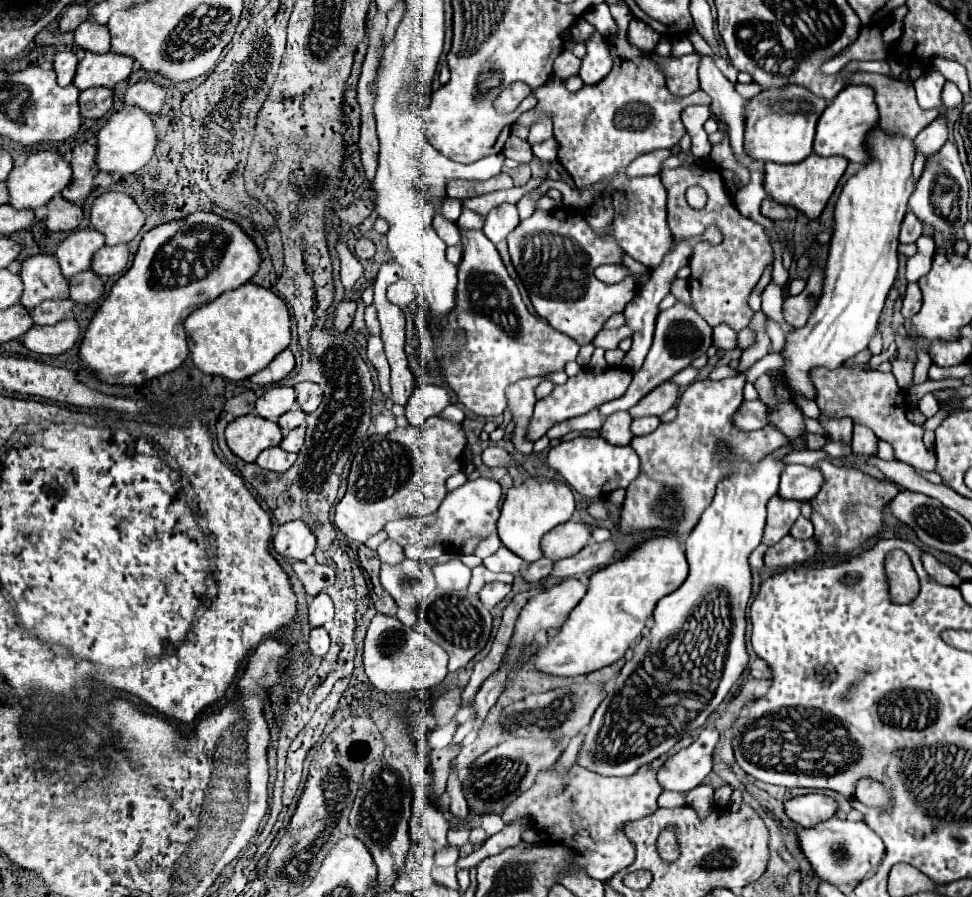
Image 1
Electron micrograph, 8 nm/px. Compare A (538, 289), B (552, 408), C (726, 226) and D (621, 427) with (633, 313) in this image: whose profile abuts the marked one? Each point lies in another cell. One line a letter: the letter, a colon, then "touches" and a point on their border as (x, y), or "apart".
A: touches (631, 300)
B: touches (627, 368)
C: touches (691, 252)
D: apart

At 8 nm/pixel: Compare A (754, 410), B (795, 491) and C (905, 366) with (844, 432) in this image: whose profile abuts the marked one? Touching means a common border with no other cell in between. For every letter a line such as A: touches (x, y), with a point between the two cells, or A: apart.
A: apart
B: apart
C: apart

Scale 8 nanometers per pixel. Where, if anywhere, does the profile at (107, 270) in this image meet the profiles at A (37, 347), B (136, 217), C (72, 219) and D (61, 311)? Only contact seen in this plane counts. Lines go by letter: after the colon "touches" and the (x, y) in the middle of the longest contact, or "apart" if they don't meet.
A: apart
B: touches (115, 244)
C: apart
D: apart

